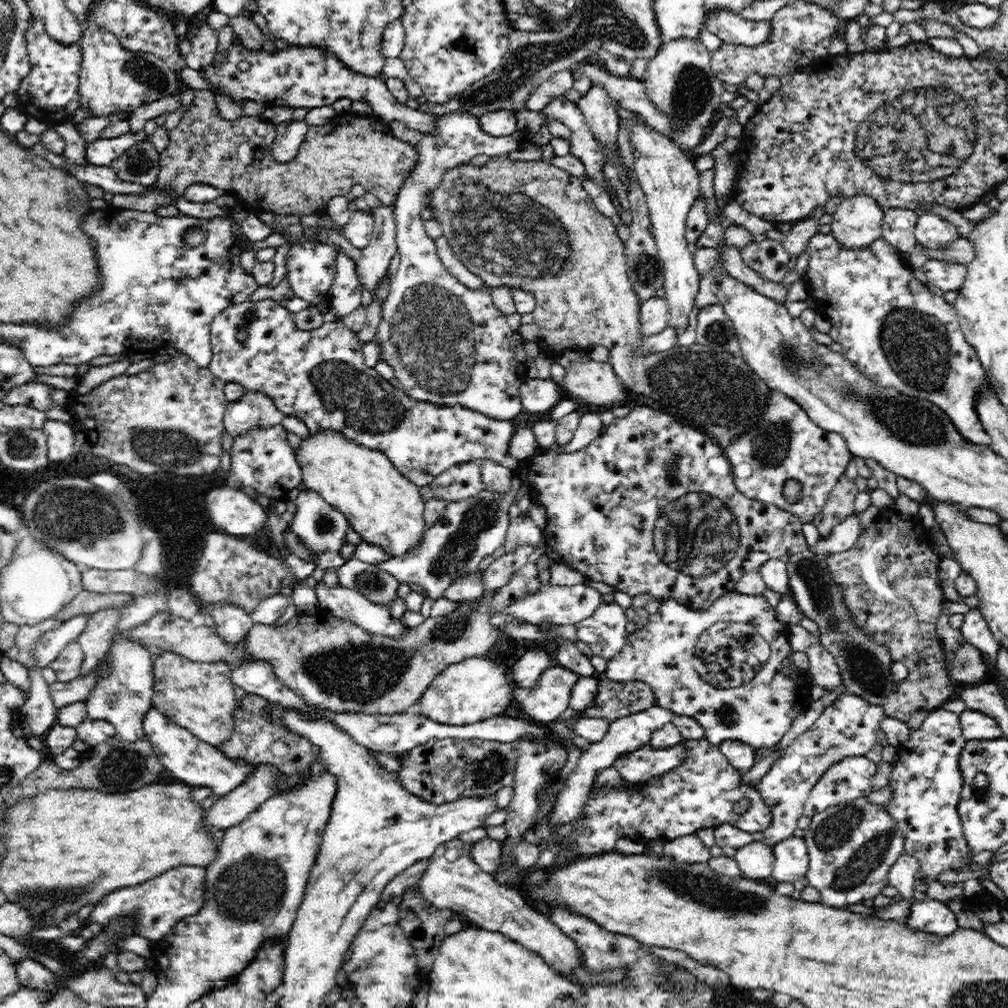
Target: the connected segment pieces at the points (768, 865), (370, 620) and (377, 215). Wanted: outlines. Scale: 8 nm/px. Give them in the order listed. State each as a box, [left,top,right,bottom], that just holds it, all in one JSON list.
[[734,841,774,880],[316,583,411,638],[357,206,397,294]]

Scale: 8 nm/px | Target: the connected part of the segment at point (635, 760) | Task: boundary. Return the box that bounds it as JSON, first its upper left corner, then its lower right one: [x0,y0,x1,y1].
[612,741,686,782]

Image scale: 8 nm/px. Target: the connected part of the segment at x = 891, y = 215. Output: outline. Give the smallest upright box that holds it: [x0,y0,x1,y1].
[882,209,919,255]

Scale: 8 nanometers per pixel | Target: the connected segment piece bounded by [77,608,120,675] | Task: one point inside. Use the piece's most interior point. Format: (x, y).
(96, 640)

